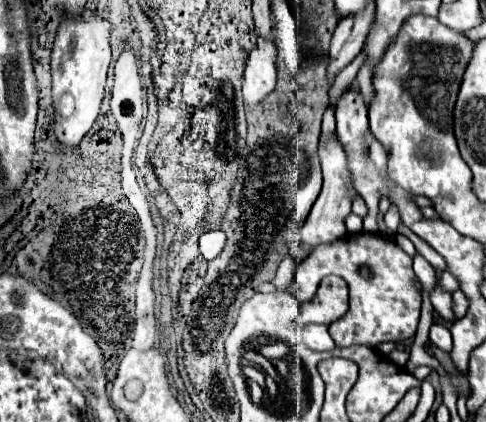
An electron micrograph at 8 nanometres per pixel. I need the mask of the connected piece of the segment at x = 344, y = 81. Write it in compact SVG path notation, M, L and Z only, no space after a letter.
M363 50L355 57L353 62L351 62L347 67L345 67L335 78L332 88L329 92L329 102L328 105L336 109L337 102L340 97L349 89L353 83L359 68L363 65L365 61L365 52Z

